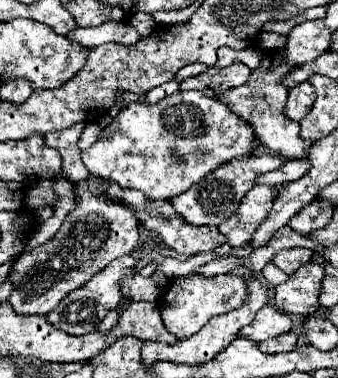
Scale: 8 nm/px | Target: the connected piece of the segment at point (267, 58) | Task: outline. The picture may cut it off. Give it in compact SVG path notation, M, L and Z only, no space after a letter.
M266 50L262 54L260 66L256 70L252 70L248 82L226 90L220 96L220 102L226 104L244 122L248 122L254 128L254 134L270 150L282 154L284 158L306 158L308 150L314 142L300 138L300 124L292 122L290 118L284 116L286 98L288 98L290 90L282 84L282 80L284 80L284 74L292 72L292 68L294 66L284 66L284 50Z

